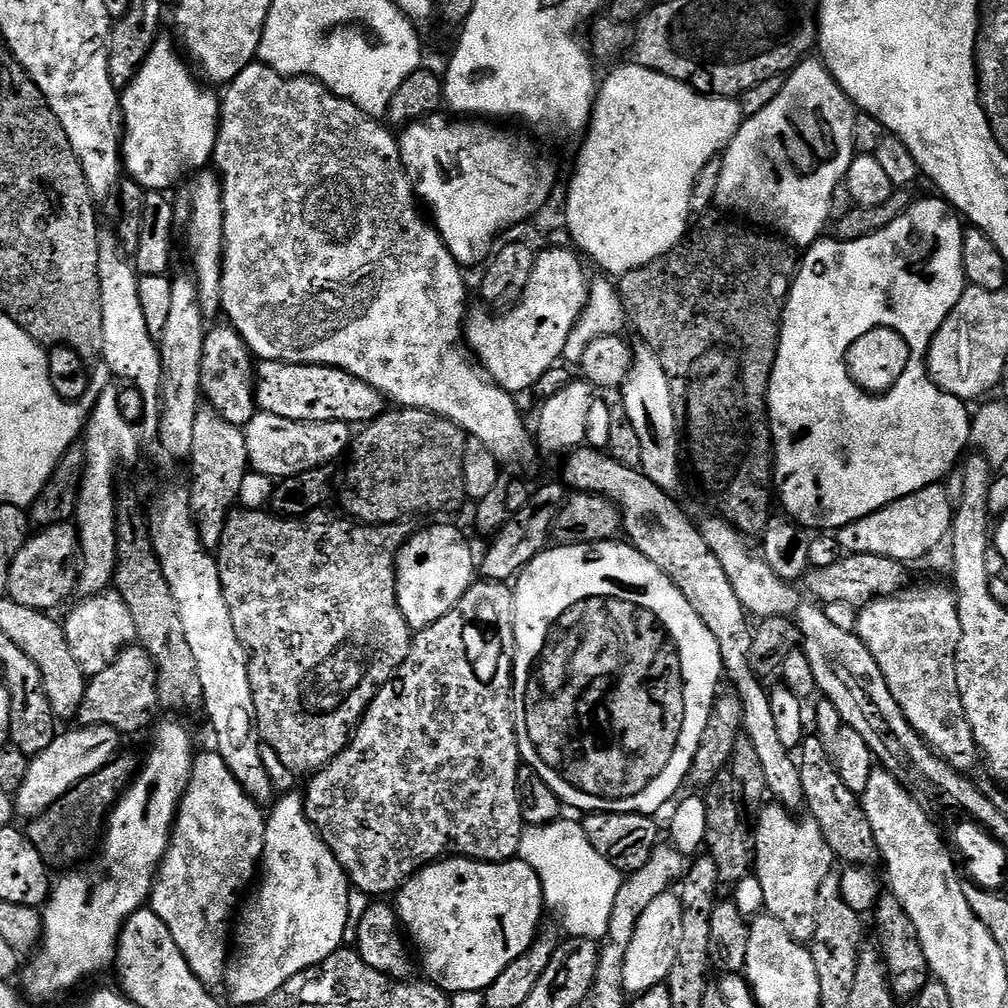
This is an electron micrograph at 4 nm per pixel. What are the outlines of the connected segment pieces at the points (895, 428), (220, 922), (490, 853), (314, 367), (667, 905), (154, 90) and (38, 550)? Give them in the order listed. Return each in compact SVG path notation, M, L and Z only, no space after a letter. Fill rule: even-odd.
M920 200L909 203L908 209L894 222L890 222L882 230L872 236L857 240L837 240L835 238L821 238L803 253L798 264L792 289L788 291L788 303L784 306L784 322L780 325L780 345L774 362L774 370L768 387L768 419L772 425L772 443L774 445L774 488L778 493L778 504L785 508L787 515L795 523L808 530L838 530L855 520L866 518L871 512L877 512L892 504L898 498L914 494L931 484L941 483L944 475L955 466L965 455L964 447L969 447L972 438L972 421L970 408L965 401L957 396L946 394L932 380L928 373L928 351L932 345L934 334L946 322L946 318L954 310L954 306L962 298L966 287L964 267L962 266L962 238L965 225L961 217L950 207L947 200ZM875 328L892 328L908 344L908 365L902 370L902 378L894 382L889 392L873 394L865 392L852 380L852 373L848 371L848 351L854 346L862 334Z
M209 750L201 756L199 753L193 759L192 774L188 779L187 788L184 789L184 797L180 800L180 809L176 811L172 837L156 870L150 907L158 914L158 918L162 918L162 922L166 922L190 970L205 986L223 985L230 959L230 937L234 932L234 921L249 891L248 883L257 879L258 865L264 854L265 823L266 816L261 805L244 792L244 787L236 781L234 774L230 774L219 752Z
M476 582L476 583L473 583L473 585L472 585L472 587L471 587L471 588L469 588L469 590L468 590L468 593L466 593L466 595L464 595L464 596L463 596L463 598L461 598L461 599L460 599L460 600L459 600L459 602L457 602L457 603L456 603L456 605L455 605L455 606L454 606L454 607L453 607L453 608L452 608L452 609L450 609L450 611L449 611L449 612L447 612L447 613L446 613L446 615L444 615L444 616L443 616L443 617L442 617L442 618L438 618L438 622L434 622L434 623L433 623L433 624L431 624L431 626L430 626L430 627L428 627L428 628L422 628L422 629L419 629L419 631L417 631L417 632L416 632L416 633L415 633L415 635L413 635L413 637L412 637L412 645L411 645L411 646L410 646L410 650L409 650L409 651L408 651L408 657L407 657L407 658L406 658L406 662L405 662L405 663L404 663L404 665L403 665L403 666L401 666L401 667L400 667L400 671L399 671L399 674L397 674L397 675L395 675L395 676L393 676L393 678L392 678L392 680L391 680L391 682L390 682L390 683L389 683L389 684L387 684L387 685L386 685L386 686L382 686L382 690L378 690L378 694L377 694L377 695L376 695L376 697L375 697L375 698L374 698L374 702L370 702L370 706L369 706L369 707L368 707L368 709L367 709L367 710L366 710L366 714L365 714L365 715L364 715L364 717L362 717L362 718L361 718L361 720L360 720L360 724L359 724L359 725L358 725L358 727L357 727L357 728L356 728L356 730L355 730L355 732L353 732L353 734L352 734L352 741L351 741L351 742L350 742L350 743L348 743L348 744L347 744L347 745L346 745L346 746L345 746L345 748L344 748L344 749L343 749L343 750L342 750L342 754L338 754L338 755L337 755L337 756L335 756L335 758L334 758L334 759L333 759L333 760L331 760L331 761L330 761L330 762L329 762L329 764L328 764L328 765L326 765L326 766L325 766L325 767L324 767L324 768L321 768L321 769L320 769L320 771L319 771L319 772L314 772L314 773L311 773L311 776L310 776L310 779L309 779L309 780L312 780L312 781L310 781L310 782L309 782L309 784L308 784L308 789L306 789L306 790L305 790L305 789L303 789L303 792L302 792L302 795L303 795L303 797L304 797L304 813L306 813L306 814L307 814L307 815L308 815L308 820L309 820L309 821L310 821L310 822L311 822L311 823L312 823L312 825L313 825L313 826L314 826L314 827L316 827L316 832L317 832L317 833L318 833L318 834L319 834L319 835L320 835L320 837L322 837L322 838L323 838L323 840L324 840L324 841L325 841L325 842L326 842L326 846L327 846L327 847L328 847L328 848L329 848L329 849L330 849L330 850L331 850L331 851L332 851L332 853L333 853L333 854L334 854L334 858L335 858L335 859L336 859L336 861L337 861L337 862L339 862L339 863L340 863L340 865L341 865L341 866L342 866L342 870L343 870L343 871L344 871L344 872L345 872L345 874L347 874L347 876L348 876L348 879L349 879L349 881L350 881L350 884L351 884L351 887L352 887L352 888L353 888L353 889L356 889L356 890L359 890L359 891L361 891L361 892L363 892L363 893L365 893L365 894L367 894L367 895L368 895L368 896L369 896L369 897L372 897L372 898L384 898L384 897L387 897L387 896L386 896L386 894L387 894L387 892L389 892L389 894L392 894L392 893L395 893L395 892L396 892L396 891L397 891L397 890L398 890L398 889L399 889L399 888L401 888L401 887L402 887L402 885L404 885L404 884L405 884L405 882L406 882L406 881L408 881L408 880L409 880L409 879L410 879L410 878L411 878L411 876L413 876L413 875L414 875L414 874L415 874L415 873L416 873L416 872L418 872L418 871L420 871L420 869L421 869L421 868L424 868L424 867L426 867L426 866L427 866L427 864L430 864L430 863L432 863L432 861L433 861L433 860L439 860L439 859L441 859L441 858L444 858L444 857L447 857L447 856L448 856L448 855L449 855L449 854L451 854L451 855L452 855L452 856L466 856L466 857L468 857L468 859L469 859L469 860L485 860L485 861L486 861L486 862L494 862L494 863L495 863L495 864L497 864L497 863L498 863L498 862L502 862L502 861L503 861L503 860L510 860L510 859L513 859L513 857L515 857L515 856L516 856L516 855L517 855L517 853L519 853L519 851L520 851L520 835L522 835L522 833L523 833L523 832L524 832L524 830L525 830L525 827L526 827L526 825L525 825L525 823L524 823L524 819L523 819L523 818L522 818L522 810L521 810L521 809L520 809L520 787L519 787L519 786L518 786L518 778L519 778L519 777L520 777L520 769L521 769L521 767L522 767L522 761L521 761L521 758L520 758L520 743L519 743L519 742L518 742L518 738L517 738L517 737L516 737L516 717L515 717L515 715L514 715L514 709L513 709L513 706L512 706L512 682L513 682L513 679L514 679L514 661L515 661L515 658L516 658L516 639L515 639L515 638L514 638L514 618L513 618L513 617L512 617L512 606L513 606L513 603L514 603L514 592L513 592L513 589L512 589L512 588L511 588L511 587L509 587L509 585L508 585L508 584L507 584L507 583L504 583L504 582Z
M260 360L256 364L256 406L259 411L278 414L278 418L290 418L294 422L338 422L343 420L349 426L363 426L371 424L386 411L386 397L374 386L362 382L362 378L354 378L354 374L341 368L331 368L325 364L287 364L281 360Z
M669 891L651 902L646 912L638 918L637 928L634 930L633 941L630 942L629 953L624 962L625 987L632 994L648 992L654 986L667 981L670 970L674 966L674 958L678 958L678 942L682 942L682 902L675 891Z
M167 38L157 40L146 62L142 62L138 74L129 82L128 87L123 89L120 96L122 168L131 179L148 192L167 193L168 188L174 187L180 179L183 181L207 169L216 154L216 139L220 129L221 97L217 93L215 96L211 92L213 91L211 87L205 86L199 79L196 81L192 77L193 69L189 61L185 59L177 45L176 48Z
M71 523L55 524L37 531L25 542L22 550L18 550L10 566L7 596L18 602L18 606L30 606L39 612L56 610L52 608L77 591L81 567L80 534Z

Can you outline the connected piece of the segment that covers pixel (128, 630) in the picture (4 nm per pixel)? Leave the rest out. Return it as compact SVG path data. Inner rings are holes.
M115 590L100 592L97 596L86 596L79 602L81 604L76 604L69 610L68 617L63 617L62 623L66 642L70 642L70 654L74 654L85 676L91 678L102 674L102 670L106 670L106 666L110 666L110 662L114 662L114 658L118 658L118 654L122 654L124 648L131 648L137 643L134 617L130 615L122 594Z

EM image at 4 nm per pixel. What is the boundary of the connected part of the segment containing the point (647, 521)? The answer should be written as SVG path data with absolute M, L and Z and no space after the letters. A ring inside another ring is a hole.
M581 446L567 453L565 460L568 461L564 464L563 483L573 493L593 492L599 496L605 496L608 500L615 500L620 505L623 531L626 536L628 532L627 539L632 547L637 548L650 562L654 562L654 566L658 566L658 570L662 570L662 574L666 574L670 578L670 582L674 582L674 586L678 586L678 590L686 598L686 602L690 602L690 606L694 606L694 610L702 618L702 622L706 622L706 628L710 630L710 634L714 634L714 642L718 642L718 650L722 654L727 679L732 679L732 684L736 687L733 688L735 695L739 696L742 702L744 710L742 732L747 743L754 746L754 754L758 754L758 762L762 762L762 774L766 774L768 792L771 796L773 795L772 798L775 801L783 804L789 810L803 809L805 807L804 790L799 763L794 759L793 753L786 746L782 746L782 742L778 738L774 714L770 711L769 689L767 687L764 689L760 685L763 683L752 668L750 646L752 645L753 625L750 623L748 613L744 611L742 602L738 602L738 594L734 594L734 586L730 586L730 578L726 578L726 570L722 570L718 558L714 558L710 546L706 546L705 540L702 539L697 521L695 519L692 521L680 509L675 495L662 491L654 482L650 482L650 478L645 476L643 472L618 462L607 451L591 446Z

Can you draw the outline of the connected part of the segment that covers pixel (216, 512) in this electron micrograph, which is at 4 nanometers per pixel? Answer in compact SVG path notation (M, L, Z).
M210 406L201 407L198 418L194 418L194 446L190 463L192 484L188 497L192 503L192 514L196 517L205 548L215 550L222 542L222 530L228 521L228 513L233 511L240 499L242 478L246 478L250 471L243 428L235 428Z

